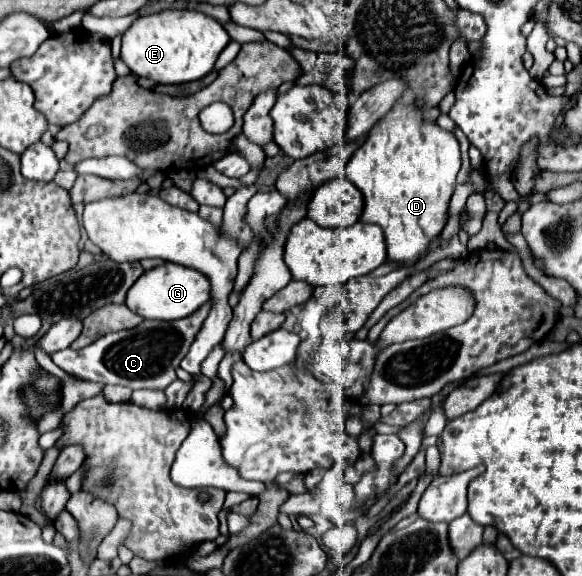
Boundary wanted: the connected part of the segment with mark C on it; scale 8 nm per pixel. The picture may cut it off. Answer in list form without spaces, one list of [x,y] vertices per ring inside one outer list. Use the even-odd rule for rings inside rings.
[[[211,302],[203,304],[197,312],[181,320],[173,320],[173,322],[143,320],[139,326],[131,330],[121,330],[121,332],[111,332],[101,336],[81,352],[71,348],[53,352],[51,360],[65,372],[75,374],[83,380],[129,386],[131,390],[137,390],[137,388],[165,390],[173,380],[177,380],[175,370],[179,368],[179,362],[189,352],[189,346],[199,334],[209,310],[211,310]],[[143,334],[145,334],[145,342],[143,342]]]

